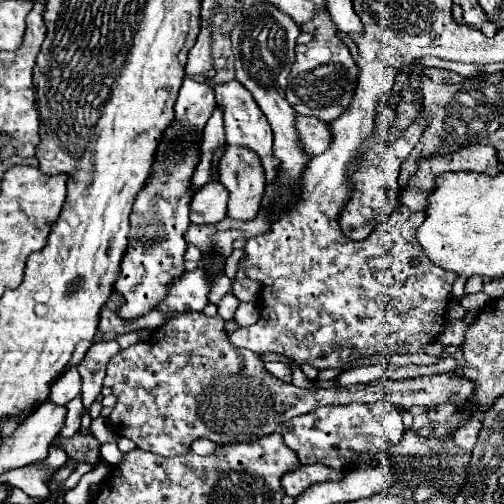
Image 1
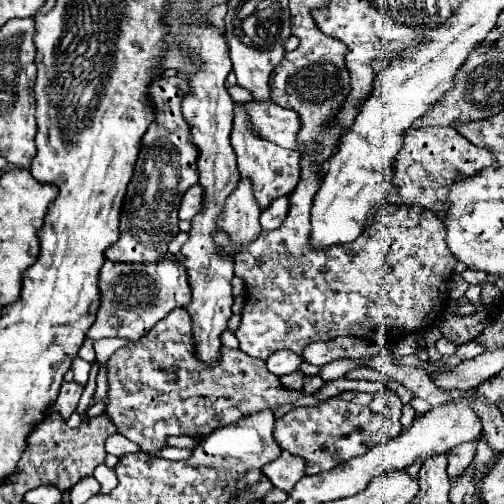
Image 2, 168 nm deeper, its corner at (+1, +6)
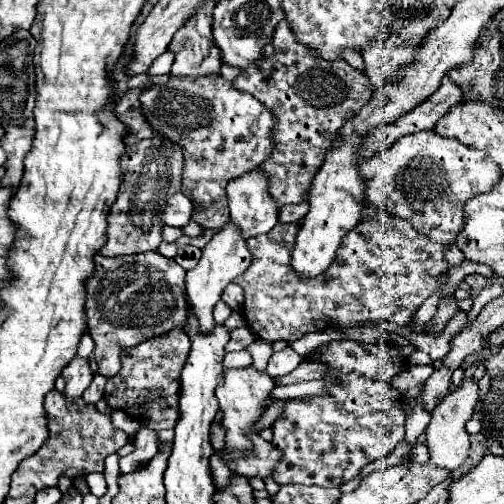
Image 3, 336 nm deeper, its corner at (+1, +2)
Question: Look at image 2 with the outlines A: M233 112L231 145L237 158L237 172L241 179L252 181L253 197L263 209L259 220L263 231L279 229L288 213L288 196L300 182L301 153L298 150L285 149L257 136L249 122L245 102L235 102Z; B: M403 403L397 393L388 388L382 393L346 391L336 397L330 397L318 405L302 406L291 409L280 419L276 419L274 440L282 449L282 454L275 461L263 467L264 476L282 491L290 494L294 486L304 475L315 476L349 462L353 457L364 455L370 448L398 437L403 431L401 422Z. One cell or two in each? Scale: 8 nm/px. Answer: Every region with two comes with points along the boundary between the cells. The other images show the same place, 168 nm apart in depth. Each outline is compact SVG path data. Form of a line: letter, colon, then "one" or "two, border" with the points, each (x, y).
A: two, border (287, 196), (277, 197), (263, 210)
B: two, border (282, 450), (288, 450), (299, 456), (305, 462), (305, 473)

